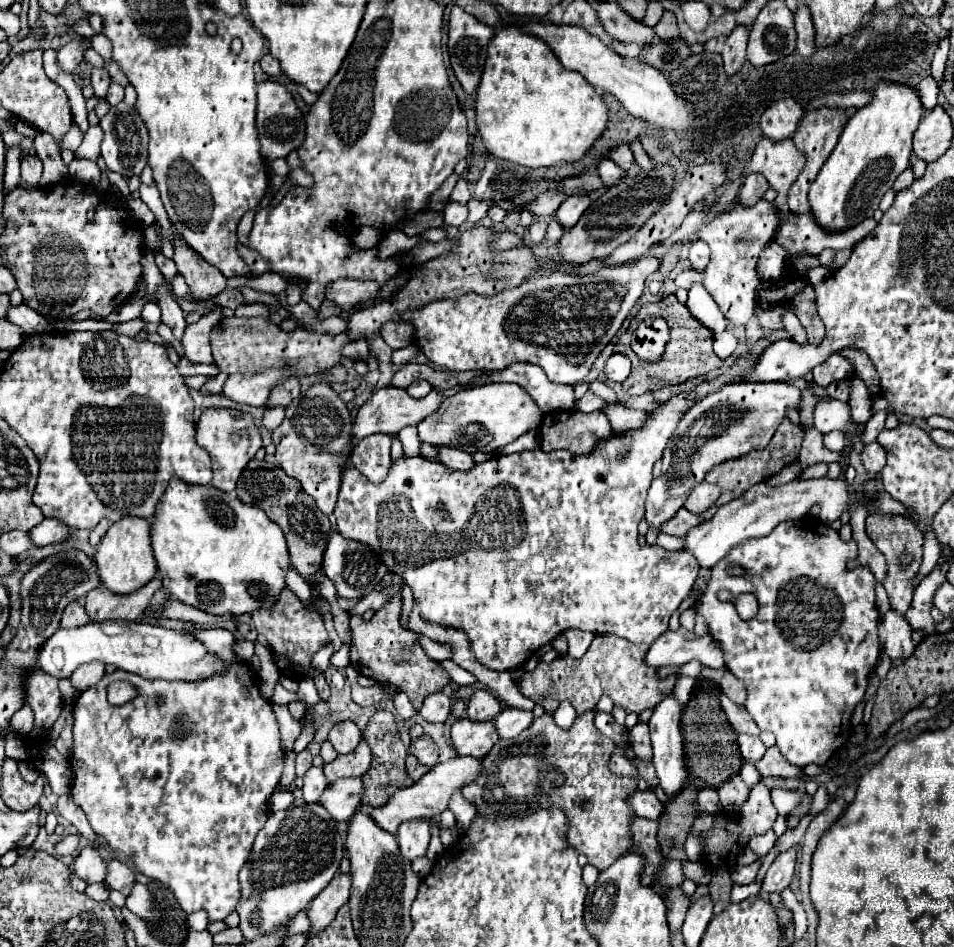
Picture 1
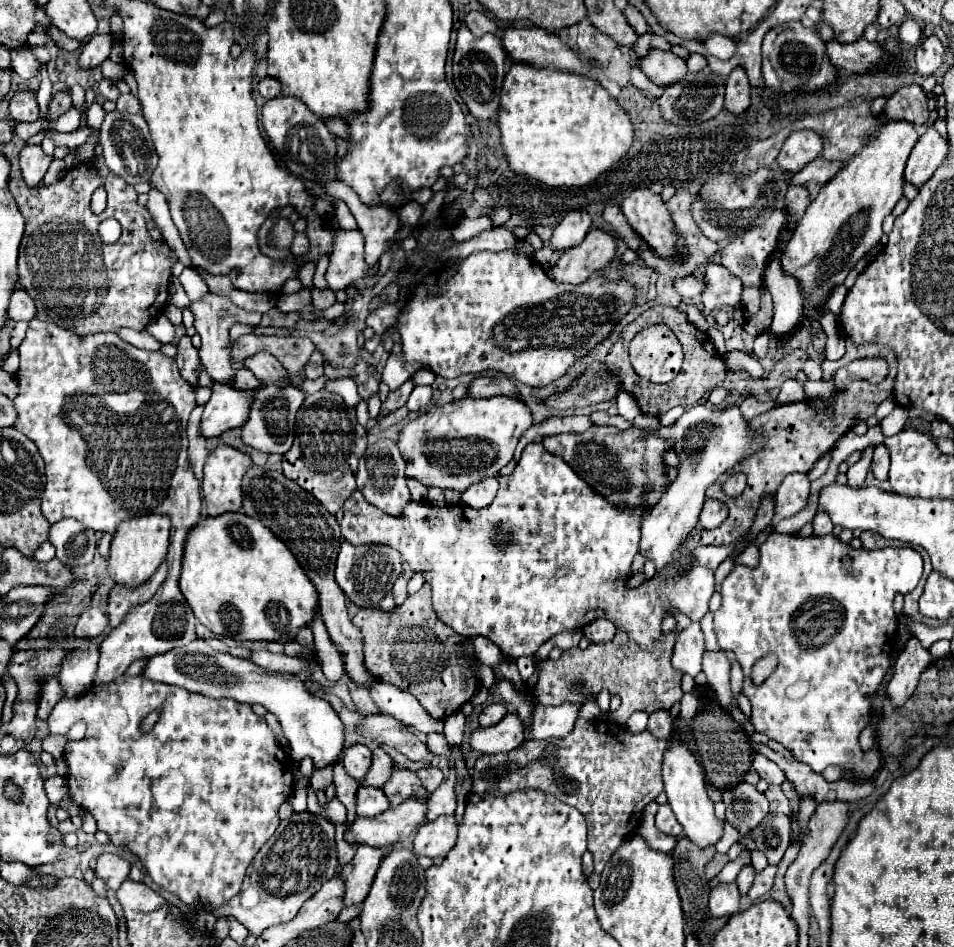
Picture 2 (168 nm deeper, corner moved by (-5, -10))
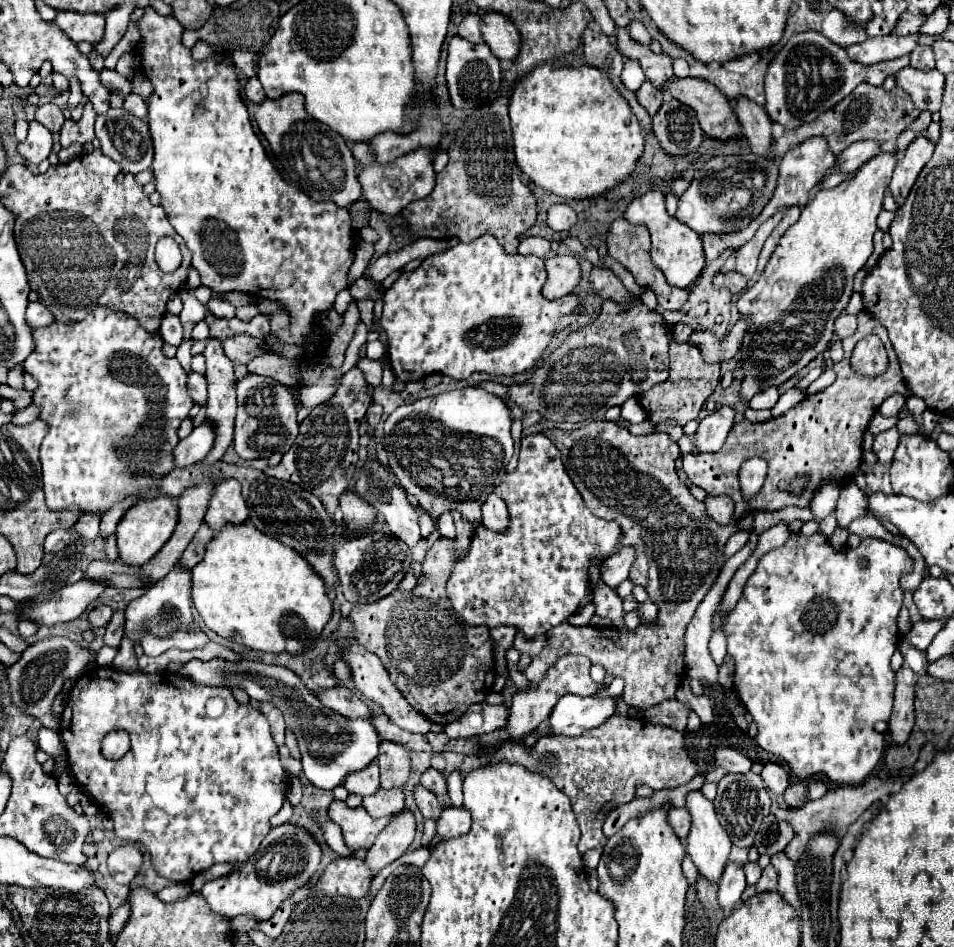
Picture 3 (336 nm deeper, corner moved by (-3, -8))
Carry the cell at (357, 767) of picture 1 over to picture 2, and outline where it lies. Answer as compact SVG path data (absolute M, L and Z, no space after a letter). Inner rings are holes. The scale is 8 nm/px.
M382 747L374 749L372 753L374 753L372 755L372 771L368 771L368 779L364 779L364 785L382 787L392 777L394 759Z

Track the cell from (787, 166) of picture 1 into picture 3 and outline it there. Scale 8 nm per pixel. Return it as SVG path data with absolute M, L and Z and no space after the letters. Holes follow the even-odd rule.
M858 141L846 147L832 167L832 173L856 173L868 159L872 159L880 151L880 145L874 141Z

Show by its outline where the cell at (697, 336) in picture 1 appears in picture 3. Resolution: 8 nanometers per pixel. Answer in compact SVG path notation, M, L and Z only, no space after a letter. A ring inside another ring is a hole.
M668 325L668 339L670 339L670 377L658 385L654 385L650 391L640 395L640 405L646 413L646 417L652 423L664 423L666 419L674 419L678 425L686 425L690 419L698 417L700 407L706 403L710 393L720 383L720 363L706 363L702 361L702 353L696 345L690 343L678 343L674 339L674 327Z

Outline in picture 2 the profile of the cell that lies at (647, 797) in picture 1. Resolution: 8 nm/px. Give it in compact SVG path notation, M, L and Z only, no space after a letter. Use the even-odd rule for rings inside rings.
M668 803L658 807L656 827L658 827L658 831L662 831L662 833L666 833L666 835L674 835L674 837L680 837L680 835L682 835L682 827L680 827L676 815L672 813L672 809L668 807Z

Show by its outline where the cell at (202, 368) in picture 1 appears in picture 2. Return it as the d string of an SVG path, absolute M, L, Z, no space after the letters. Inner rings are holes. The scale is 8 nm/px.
M244 368L236 372L234 385L237 389L248 390L261 387L263 382L257 378L250 370Z

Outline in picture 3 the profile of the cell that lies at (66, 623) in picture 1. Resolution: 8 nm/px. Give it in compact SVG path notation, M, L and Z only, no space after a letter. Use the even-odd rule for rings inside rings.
M98 605L94 607L90 613L88 613L88 623L90 623L90 629L100 629L104 627L112 617L112 609L108 605Z

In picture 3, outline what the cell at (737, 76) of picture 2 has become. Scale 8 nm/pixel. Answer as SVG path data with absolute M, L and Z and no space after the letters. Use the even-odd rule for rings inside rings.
M738 97L738 101L734 101L734 111L752 151L758 157L772 157L768 151L772 141L772 121L768 113L762 111L760 105L754 105L754 101L746 101L746 97Z

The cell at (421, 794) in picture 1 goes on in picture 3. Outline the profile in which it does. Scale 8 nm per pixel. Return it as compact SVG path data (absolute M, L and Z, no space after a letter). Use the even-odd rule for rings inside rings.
M334 799L330 803L328 815L334 823L342 827L344 841L352 851L358 849L370 849L378 833L394 819L394 817L384 817L384 819L374 819L366 813L364 807L350 809L344 801Z

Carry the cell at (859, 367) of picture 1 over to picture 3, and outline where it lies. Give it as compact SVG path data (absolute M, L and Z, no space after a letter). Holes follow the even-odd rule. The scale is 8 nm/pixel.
M862 311L858 315L858 329L854 335L842 339L844 345L844 359L840 363L834 363L832 369L836 373L836 381L826 387L820 393L814 395L806 395L804 401L800 401L796 407L792 407L788 413L780 415L780 417L772 417L764 423L750 423L750 421L742 421L736 423L724 443L724 447L716 453L700 453L700 455L684 455L684 473L688 475L690 483L694 483L696 487L702 487L708 495L728 495L732 497L736 509L734 509L734 517L732 521L740 521L744 515L754 513L754 511L778 511L782 507L788 505L796 505L796 507L806 507L812 499L814 489L824 483L826 479L838 481L838 483L848 483L848 475L850 471L854 471L860 465L862 459L862 435L868 429L870 419L874 417L874 413L878 411L878 407L882 405L882 401L894 393L900 393L904 397L908 397L908 389L904 385L902 373L900 373L900 365L896 359L896 353L892 349L892 343L888 339L886 329L872 321L868 317L866 311ZM866 335L878 335L888 351L890 357L890 367L884 375L880 377L862 377L856 375L850 369L850 353L854 349L854 345L864 339ZM752 457L762 457L768 463L768 475L766 481L758 493L758 497L752 503L746 503L742 499L740 493L740 483L738 483L738 471L742 467L744 461L752 459ZM808 475L808 483L804 487L804 491L800 495L794 495L792 491L782 491L778 487L780 481L792 483L794 479Z

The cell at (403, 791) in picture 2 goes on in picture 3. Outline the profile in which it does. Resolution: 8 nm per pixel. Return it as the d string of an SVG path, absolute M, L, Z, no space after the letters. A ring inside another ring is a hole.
M416 785L416 789L414 789L414 799L416 799L416 805L418 805L418 809L422 811L424 817L432 817L432 819L438 819L438 817L440 817L442 805L440 805L438 797L436 797L434 793L430 793L426 787Z

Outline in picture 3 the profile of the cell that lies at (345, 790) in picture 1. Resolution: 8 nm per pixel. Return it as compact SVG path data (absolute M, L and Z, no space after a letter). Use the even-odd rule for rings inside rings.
M378 789L378 793L364 797L362 807L370 813L370 817L396 815L404 807L402 789Z

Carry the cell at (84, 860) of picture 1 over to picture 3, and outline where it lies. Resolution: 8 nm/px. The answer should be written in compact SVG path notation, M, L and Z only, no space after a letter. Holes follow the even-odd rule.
M122 845L108 855L106 863L114 881L128 885L140 871L142 853L134 845Z

